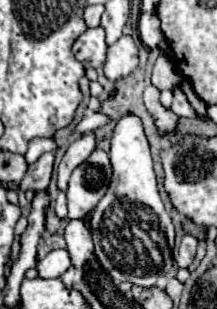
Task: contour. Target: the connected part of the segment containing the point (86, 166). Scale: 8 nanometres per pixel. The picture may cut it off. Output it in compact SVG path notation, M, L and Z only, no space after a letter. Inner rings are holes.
M94 150L86 162L82 162L70 178L66 198L68 198L68 218L86 218L100 198L106 194L110 184L110 158L104 150Z

